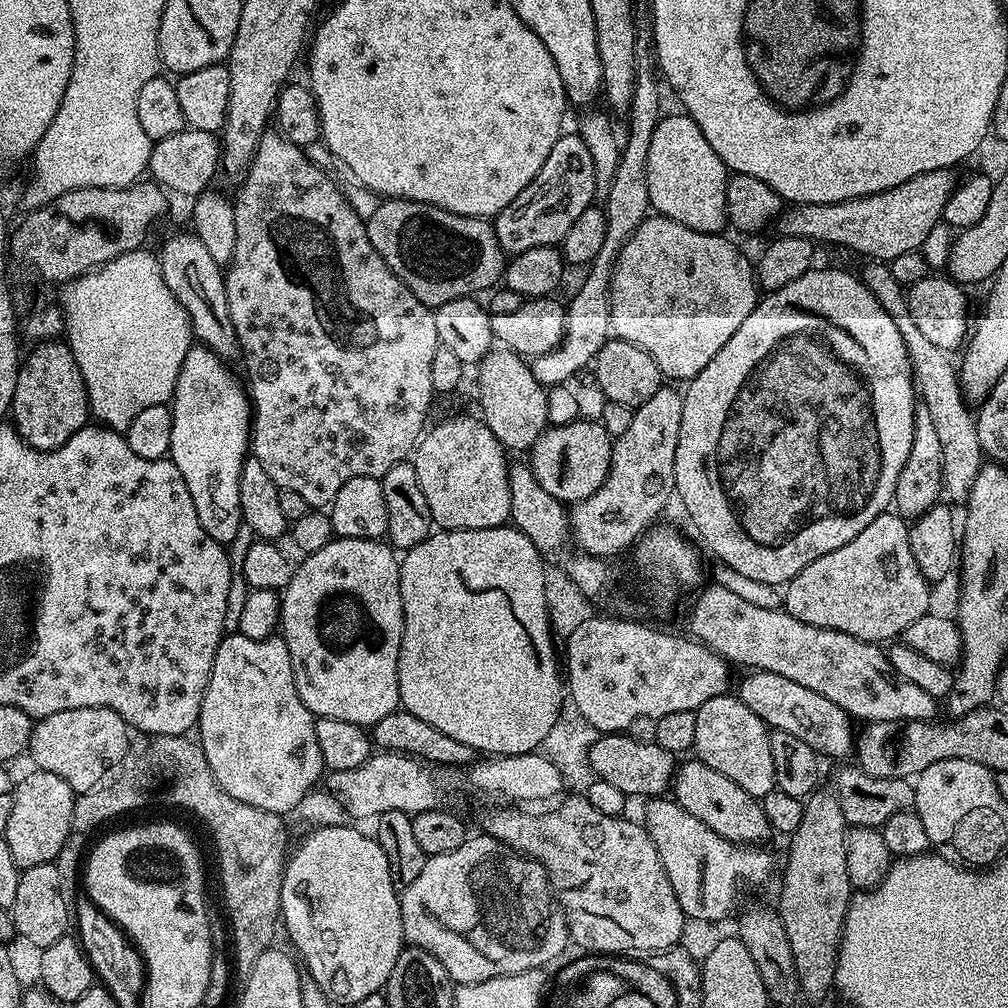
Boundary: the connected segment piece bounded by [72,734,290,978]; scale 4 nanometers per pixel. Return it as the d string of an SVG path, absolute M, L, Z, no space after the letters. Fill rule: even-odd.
M140 734L129 743L122 759L98 778L95 786L77 795L72 827L88 834L91 828L155 800L177 804L193 812L212 831L216 856L220 859L220 888L224 891L224 904L232 923L232 952L236 955L234 972L240 978L248 977L258 954L273 947L276 928L278 932L284 865L290 852L285 817L279 812L262 810L238 802L238 798L230 798L214 778L206 754L191 735Z

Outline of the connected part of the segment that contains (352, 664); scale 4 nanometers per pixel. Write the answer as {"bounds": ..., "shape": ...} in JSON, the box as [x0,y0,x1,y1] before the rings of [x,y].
{"bounds":[278,536,404,726],"shape":[[[341,536],[322,546],[322,550],[307,553],[301,560],[304,561],[295,565],[288,584],[282,589],[278,627],[290,650],[298,694],[317,718],[342,718],[342,722],[361,726],[382,722],[386,714],[400,708],[398,654],[402,646],[404,611],[397,553],[380,540]]]}

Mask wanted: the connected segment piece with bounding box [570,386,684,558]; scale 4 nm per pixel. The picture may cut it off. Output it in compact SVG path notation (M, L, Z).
M661 386L650 402L635 409L634 422L630 422L626 434L615 437L606 482L590 498L571 505L572 539L587 555L613 558L627 548L629 551L661 519L660 511L667 506L668 499L673 499L674 450L678 450L684 398L668 387L672 386Z

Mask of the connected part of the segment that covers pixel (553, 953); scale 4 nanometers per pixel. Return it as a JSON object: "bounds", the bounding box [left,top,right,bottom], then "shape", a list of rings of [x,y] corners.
{"bounds":[400,834,570,985],"shape":[[[487,834],[469,835],[468,839],[458,846],[458,850],[450,850],[450,854],[438,854],[425,859],[422,866],[422,874],[410,882],[400,892],[400,909],[402,910],[402,930],[404,931],[405,941],[411,947],[421,948],[430,953],[447,970],[448,976],[457,985],[477,984],[486,982],[490,978],[499,976],[513,976],[519,972],[525,972],[531,968],[544,968],[548,966],[551,960],[556,960],[564,952],[564,947],[569,947],[570,937],[568,934],[568,923],[564,917],[564,909],[556,903],[551,884],[548,883],[548,872],[536,860],[530,860],[521,852],[514,851],[510,846],[498,842],[492,836]]]}

